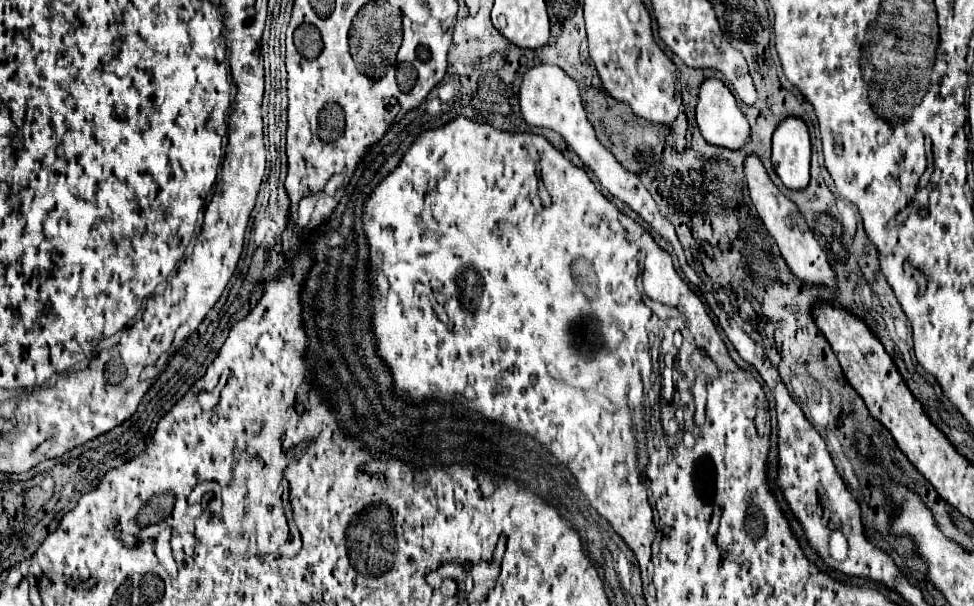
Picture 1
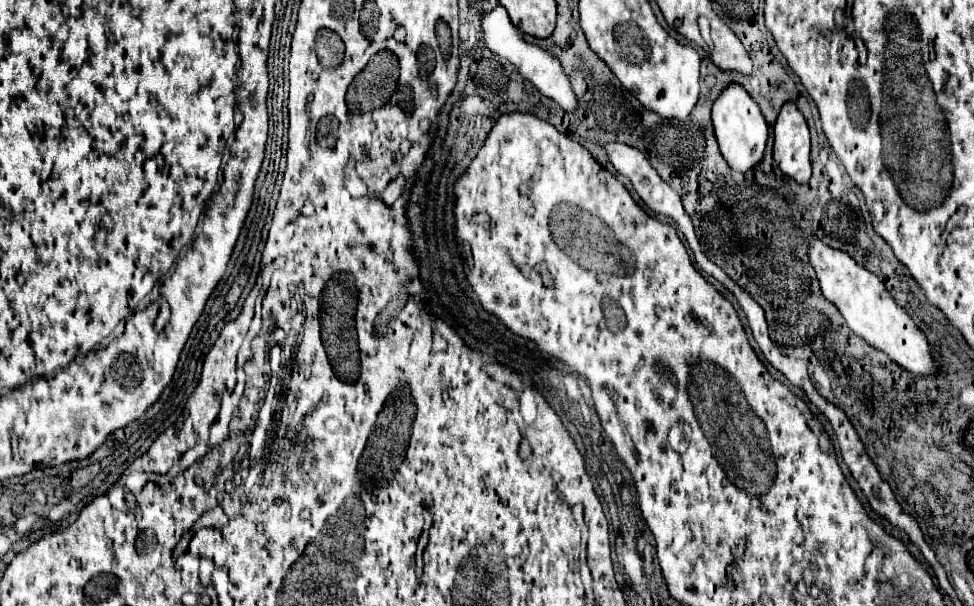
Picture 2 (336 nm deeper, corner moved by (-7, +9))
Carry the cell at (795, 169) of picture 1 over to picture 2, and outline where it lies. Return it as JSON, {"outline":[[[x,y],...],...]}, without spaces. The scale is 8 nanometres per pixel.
{"outline":[[[792,101],[780,109],[774,125],[774,161],[794,181],[810,179],[810,129]]]}

